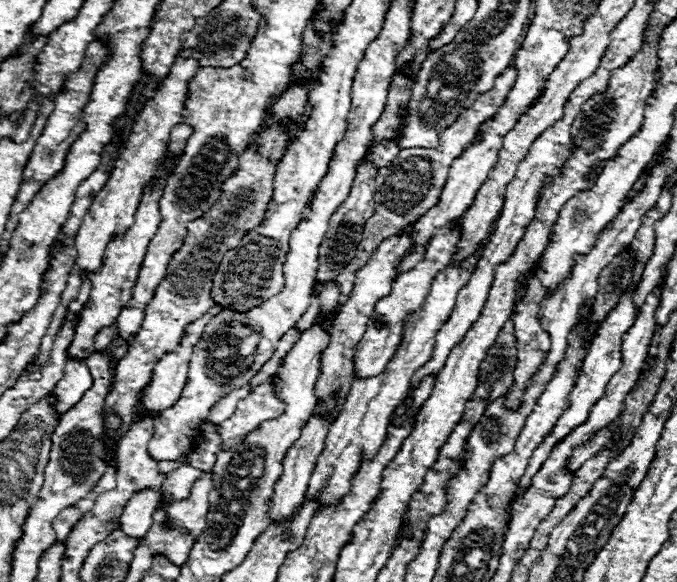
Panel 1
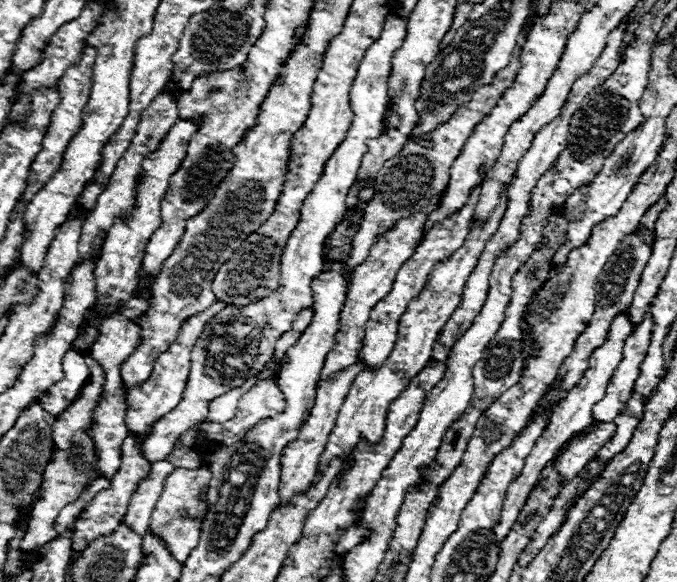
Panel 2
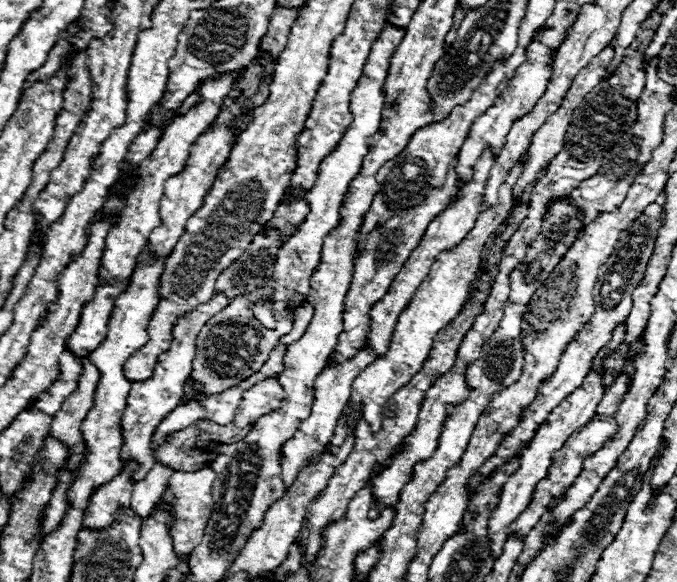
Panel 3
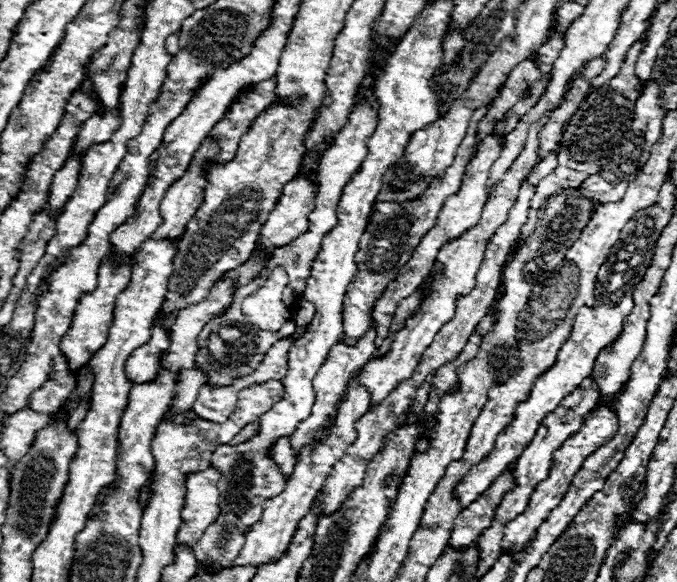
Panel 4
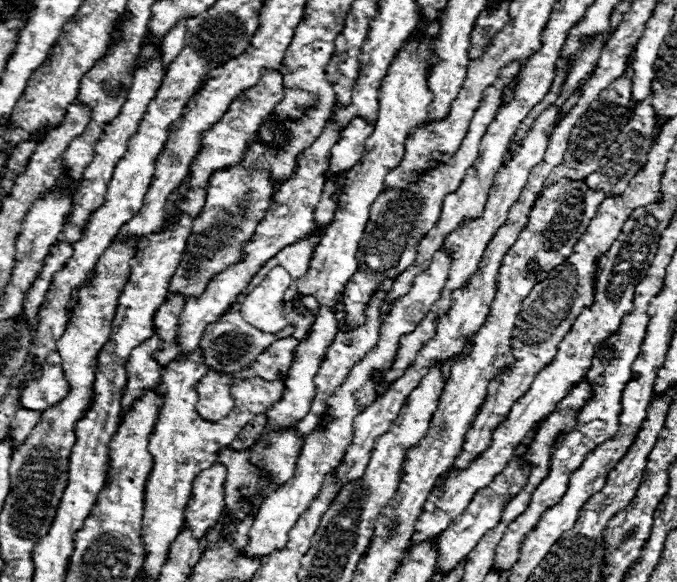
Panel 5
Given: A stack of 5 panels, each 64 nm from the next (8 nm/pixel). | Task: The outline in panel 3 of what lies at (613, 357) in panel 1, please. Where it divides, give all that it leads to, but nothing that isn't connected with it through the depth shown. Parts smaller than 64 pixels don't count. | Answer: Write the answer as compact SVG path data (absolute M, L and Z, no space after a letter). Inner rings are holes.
M620 324L616 330L614 330L614 336L610 340L610 344L600 352L596 354L594 358L594 364L592 364L592 372L584 378L584 384L580 388L576 388L576 392L572 392L572 396L568 396L568 400L560 402L560 408L554 408L552 414L548 414L548 420L544 420L544 424L538 428L536 436L532 438L532 442L528 444L528 448L522 452L520 456L520 468L508 478L508 482L504 484L502 488L502 496L500 496L500 504L498 508L492 512L492 520L488 520L488 546L490 546L490 556L492 558L498 558L502 548L504 548L504 542L508 538L508 526L526 510L526 506L530 504L532 500L532 494L534 494L534 488L536 484L546 478L548 474L548 468L552 464L552 454L564 446L564 442L576 432L580 430L584 424L588 424L594 414L596 414L596 406L600 404L602 396L604 396L604 388L602 388L602 356L606 354L612 354L624 340L624 324Z

